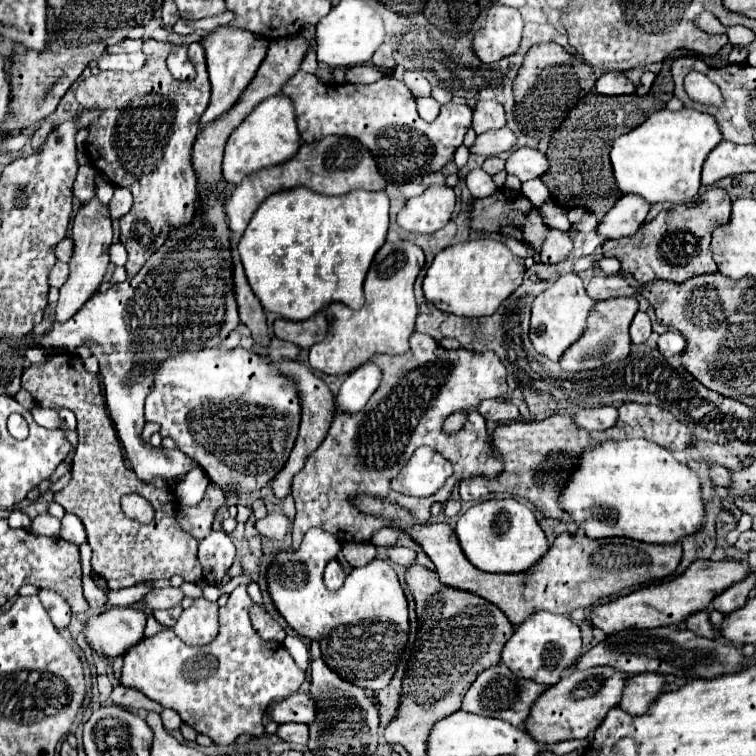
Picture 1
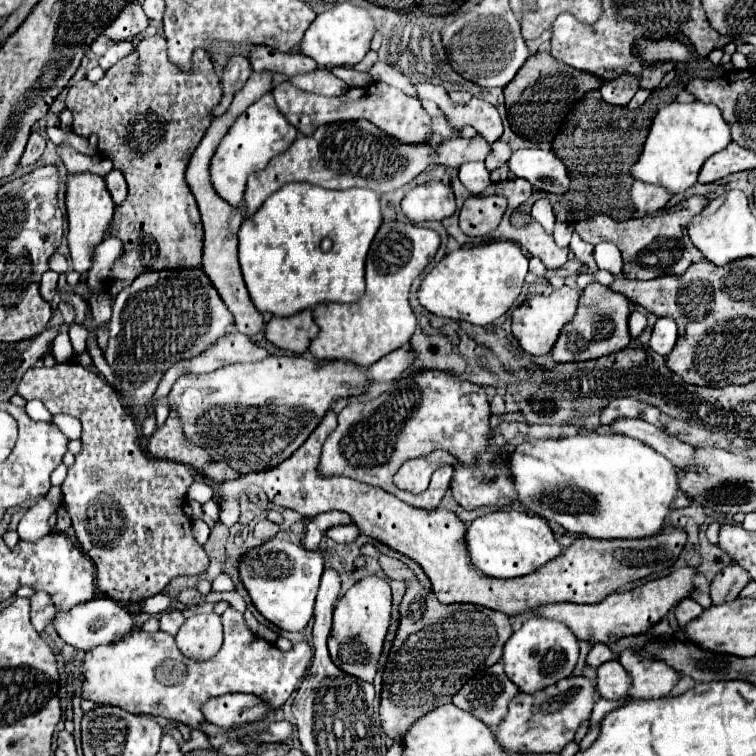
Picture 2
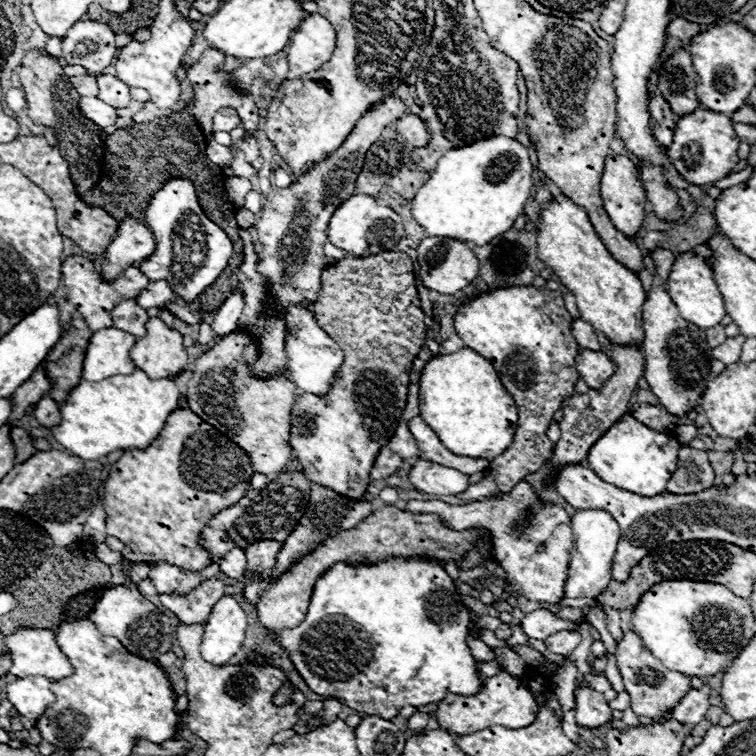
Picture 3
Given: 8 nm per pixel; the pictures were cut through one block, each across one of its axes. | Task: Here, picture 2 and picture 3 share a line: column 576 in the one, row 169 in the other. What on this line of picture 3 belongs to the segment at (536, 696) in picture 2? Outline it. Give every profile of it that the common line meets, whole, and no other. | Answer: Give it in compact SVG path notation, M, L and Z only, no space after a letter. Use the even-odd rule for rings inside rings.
M698 106L694 112L678 116L674 126L674 140L668 148L668 158L674 164L674 168L682 174L684 180L692 184L706 186L714 180L720 180L728 176L730 168L738 164L738 136L732 128L732 120L722 112L712 112L708 108Z

